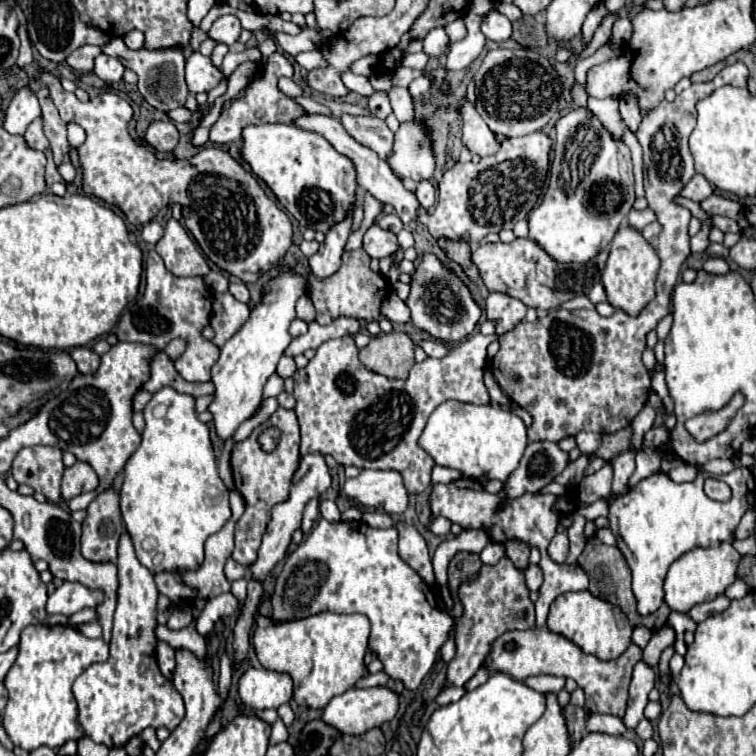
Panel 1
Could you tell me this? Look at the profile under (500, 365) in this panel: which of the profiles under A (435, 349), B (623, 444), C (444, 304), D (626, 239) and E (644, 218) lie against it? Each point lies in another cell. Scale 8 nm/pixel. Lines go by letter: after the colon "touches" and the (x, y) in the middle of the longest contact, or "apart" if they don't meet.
A: apart
B: touches (616, 431)
C: apart
D: touches (654, 287)
E: touches (653, 211)

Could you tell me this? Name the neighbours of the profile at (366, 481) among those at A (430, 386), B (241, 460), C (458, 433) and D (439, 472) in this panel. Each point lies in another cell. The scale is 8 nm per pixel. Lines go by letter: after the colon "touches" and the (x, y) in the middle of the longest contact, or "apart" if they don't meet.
A: touches (395, 471)
B: apart
C: apart
D: apart

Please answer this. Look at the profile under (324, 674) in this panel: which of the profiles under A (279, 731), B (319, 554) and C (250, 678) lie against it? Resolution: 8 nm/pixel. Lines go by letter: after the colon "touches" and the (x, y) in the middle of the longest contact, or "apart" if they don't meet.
A: apart
B: touches (334, 612)
C: touches (282, 672)

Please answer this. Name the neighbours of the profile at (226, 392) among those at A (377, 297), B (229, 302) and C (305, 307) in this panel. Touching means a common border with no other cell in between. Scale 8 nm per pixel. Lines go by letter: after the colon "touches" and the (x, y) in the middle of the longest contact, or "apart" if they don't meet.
A: touches (306, 286)
B: touches (236, 331)
C: touches (295, 304)

